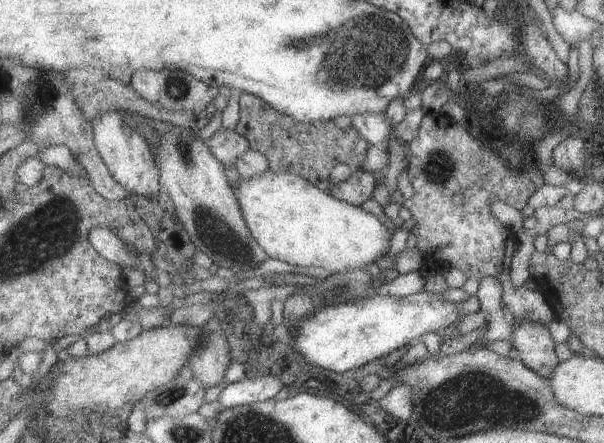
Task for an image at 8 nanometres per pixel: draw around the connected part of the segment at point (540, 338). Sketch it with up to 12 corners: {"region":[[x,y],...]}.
{"region":[[514,321],[518,359],[550,379],[560,360],[547,327]]}

